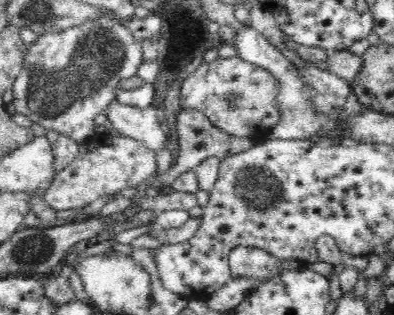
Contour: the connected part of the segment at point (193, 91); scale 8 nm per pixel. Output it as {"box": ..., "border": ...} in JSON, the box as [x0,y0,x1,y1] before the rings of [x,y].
{"box":[179,56,279,141],"border":[[[238,56],[203,63],[183,81],[179,91],[181,110],[200,111],[215,129],[239,139],[262,141],[279,123],[275,109],[275,85],[271,74]]]}

